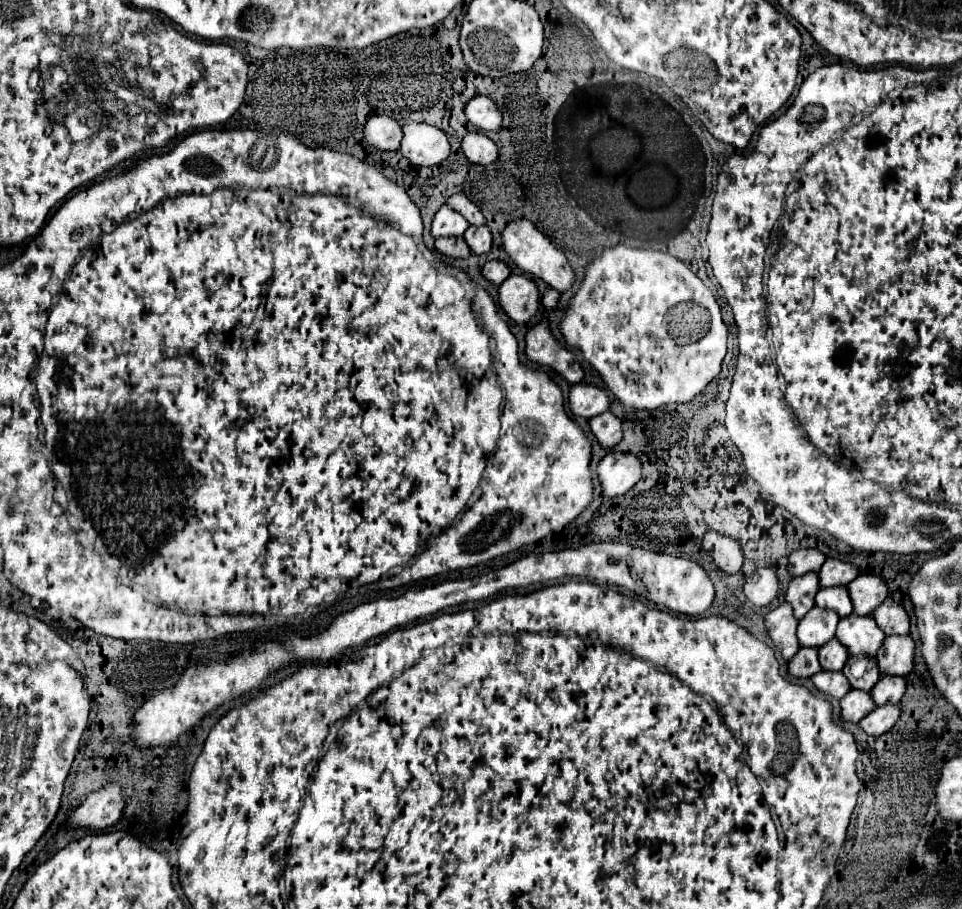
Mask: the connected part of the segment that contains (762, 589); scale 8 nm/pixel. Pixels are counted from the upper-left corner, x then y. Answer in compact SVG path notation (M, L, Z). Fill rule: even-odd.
M757 568L745 582L745 596L755 606L767 606L777 596L775 568Z

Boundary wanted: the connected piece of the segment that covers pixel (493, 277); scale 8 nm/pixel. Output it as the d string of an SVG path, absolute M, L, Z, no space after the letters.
M489 260L489 262L485 262L485 266L483 266L483 276L485 276L489 282L497 284L497 286L499 286L509 274L511 274L509 266L507 266L505 262L501 262L501 260Z

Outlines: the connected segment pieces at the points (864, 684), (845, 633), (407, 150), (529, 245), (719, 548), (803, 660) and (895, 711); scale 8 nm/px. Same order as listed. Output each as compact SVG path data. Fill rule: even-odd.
M869 658L869 662L867 662L867 670L863 672L863 676L855 678L855 676L851 674L851 670L849 670L849 664L845 664L843 674L847 676L847 680L849 680L851 688L865 690L865 692L869 692L869 690L871 690L871 688L877 684L877 680L881 678L881 672L877 670L877 660L875 660L875 658Z
M849 614L839 620L837 626L837 638L847 646L849 654L869 654L875 656L881 648L881 642L885 634L881 628L873 622L873 616L857 616Z
M429 124L403 126L403 156L417 166L437 166L447 160L451 146L443 130Z
M519 220L519 222L511 222L505 232L501 234L503 236L503 248L505 252L511 256L511 260L527 274L533 274L541 280L545 280L551 288L555 288L557 292L567 292L573 282L575 282L575 272L573 268L569 266L565 254L559 250L559 248L553 248L553 244L541 234L541 232L535 232L535 226L533 222L529 220Z
M709 530L703 538L703 548L711 554L711 558L715 560L715 564L727 572L727 574L735 574L741 570L743 566L743 550L739 546L739 542L735 538L729 538L721 532L713 532Z
M799 648L799 652L789 660L789 674L795 678L811 678L821 670L817 648Z
M877 706L871 714L867 714L859 722L859 726L871 736L881 736L893 728L899 714L901 714L901 706Z

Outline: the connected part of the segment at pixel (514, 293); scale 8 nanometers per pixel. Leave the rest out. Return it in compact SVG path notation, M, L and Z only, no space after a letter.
M513 274L499 286L499 304L515 322L527 322L539 308L539 288L527 278Z

